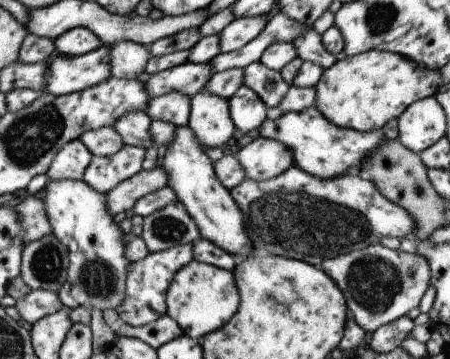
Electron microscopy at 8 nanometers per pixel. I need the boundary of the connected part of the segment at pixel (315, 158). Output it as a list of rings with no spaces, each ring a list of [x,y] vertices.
[[[314,106],[303,111],[284,112],[275,119],[268,117],[258,128],[258,138],[282,143],[292,155],[295,167],[319,179],[332,179],[343,175],[348,169],[359,169],[364,157],[368,157],[384,137],[381,129],[360,132],[336,127],[322,117]]]

